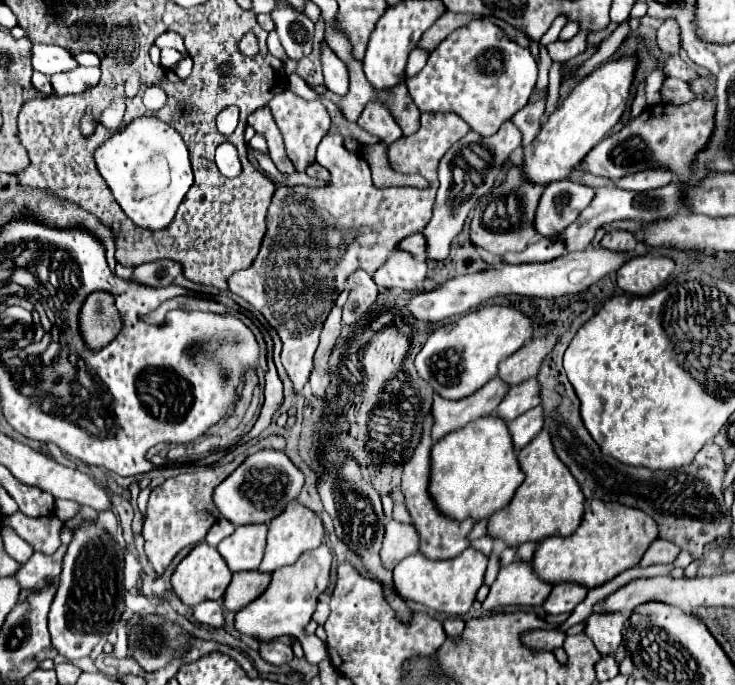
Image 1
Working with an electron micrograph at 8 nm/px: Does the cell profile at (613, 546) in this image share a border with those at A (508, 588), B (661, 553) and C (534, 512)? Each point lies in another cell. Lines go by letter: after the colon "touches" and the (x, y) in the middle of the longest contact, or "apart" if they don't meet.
A: touches (538, 575)
B: touches (647, 549)
C: touches (570, 533)

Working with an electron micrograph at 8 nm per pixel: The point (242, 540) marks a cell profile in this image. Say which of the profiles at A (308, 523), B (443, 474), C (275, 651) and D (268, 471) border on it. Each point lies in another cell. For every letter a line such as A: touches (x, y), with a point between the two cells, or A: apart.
A: touches (264, 546)
B: apart
C: apart
D: touches (251, 523)

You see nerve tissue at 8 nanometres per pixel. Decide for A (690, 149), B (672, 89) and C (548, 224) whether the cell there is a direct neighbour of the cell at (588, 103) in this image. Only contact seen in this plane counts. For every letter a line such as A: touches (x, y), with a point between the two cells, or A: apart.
A: touches (591, 149)
B: apart
C: touches (557, 181)

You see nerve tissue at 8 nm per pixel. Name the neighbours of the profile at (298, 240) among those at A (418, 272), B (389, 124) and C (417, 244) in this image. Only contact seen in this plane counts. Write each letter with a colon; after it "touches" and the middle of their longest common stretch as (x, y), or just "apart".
A: touches (384, 261)
B: touches (395, 140)
C: touches (406, 237)

